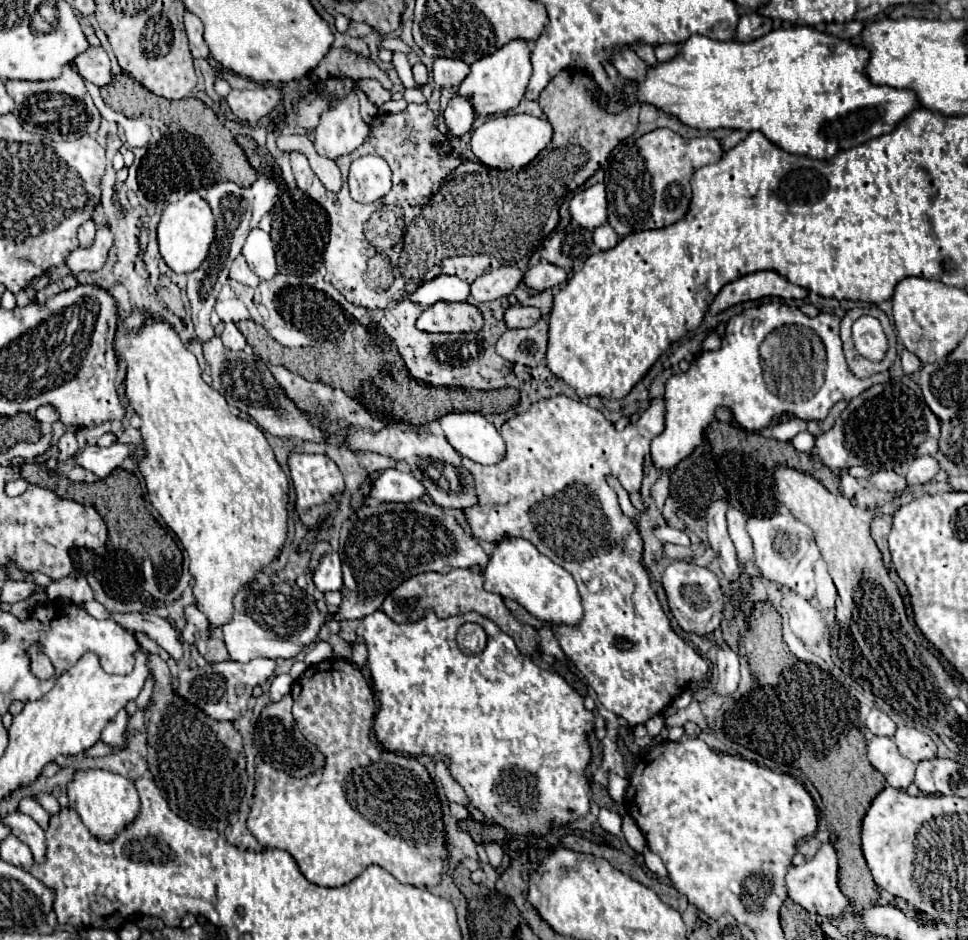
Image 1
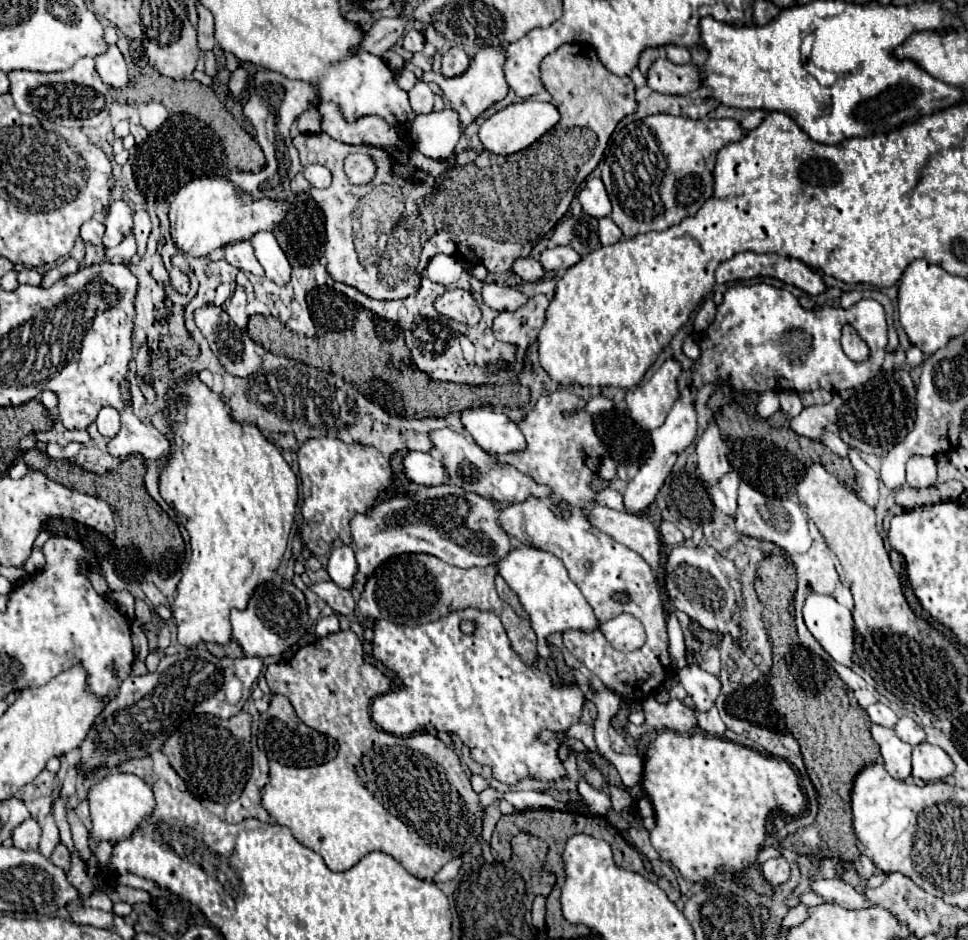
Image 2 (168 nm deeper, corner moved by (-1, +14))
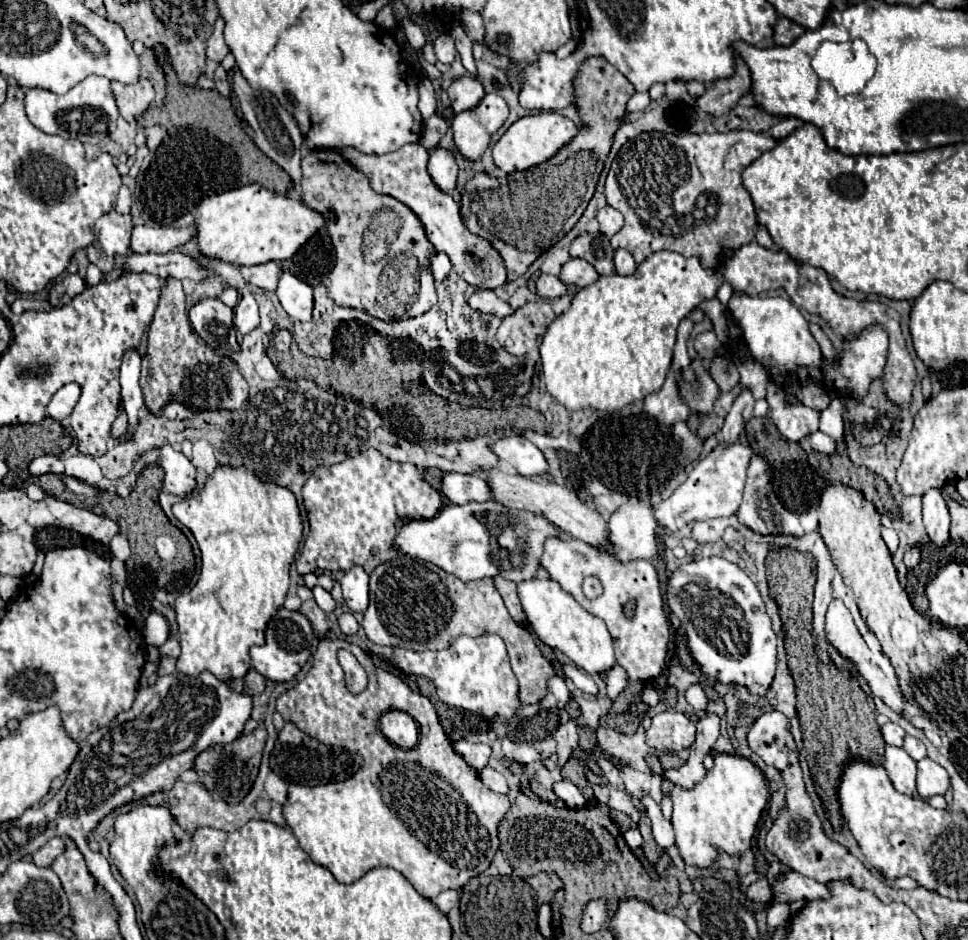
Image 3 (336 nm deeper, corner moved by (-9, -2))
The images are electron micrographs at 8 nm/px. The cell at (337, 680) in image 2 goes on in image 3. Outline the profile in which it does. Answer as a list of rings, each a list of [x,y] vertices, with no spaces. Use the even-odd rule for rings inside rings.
[[[321,640],[313,656],[311,670],[301,682],[277,698],[277,710],[285,722],[293,720],[311,738],[331,746],[341,746],[361,756],[361,768],[353,774],[353,778],[321,786],[289,784],[287,802],[283,804],[283,818],[299,840],[299,846],[315,864],[325,866],[337,882],[351,884],[371,868],[391,866],[399,870],[421,896],[433,900],[443,890],[463,888],[473,876],[489,868],[495,852],[499,850],[497,826],[509,810],[509,798],[507,794],[495,794],[481,784],[479,774],[451,750],[433,704],[421,696],[419,690],[415,692],[411,686],[407,686],[403,678],[377,668],[367,652],[355,644],[349,644],[347,640]],[[339,648],[353,652],[369,676],[369,684],[361,694],[351,694],[345,688],[343,670],[337,662]],[[387,710],[405,710],[421,726],[419,742],[413,750],[401,750],[381,734],[377,722]]]

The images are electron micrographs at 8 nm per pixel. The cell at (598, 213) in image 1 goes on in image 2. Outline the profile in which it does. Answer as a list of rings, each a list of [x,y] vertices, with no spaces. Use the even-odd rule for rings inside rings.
[[[589,178],[585,182],[583,190],[579,192],[579,202],[583,210],[593,218],[603,218],[611,214],[611,202],[601,178]]]

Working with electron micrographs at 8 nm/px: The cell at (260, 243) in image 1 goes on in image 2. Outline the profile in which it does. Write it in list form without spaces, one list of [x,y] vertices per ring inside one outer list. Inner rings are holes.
[[[257,232],[251,238],[251,244],[255,248],[259,264],[265,270],[265,276],[279,286],[287,284],[287,280],[291,278],[291,264],[283,250],[279,248],[275,236],[271,232]]]

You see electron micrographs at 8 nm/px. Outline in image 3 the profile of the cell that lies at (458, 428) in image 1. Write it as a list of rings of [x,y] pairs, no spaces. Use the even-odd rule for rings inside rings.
[[[501,436],[491,442],[491,450],[499,460],[511,464],[521,476],[533,478],[549,470],[543,452],[525,436]]]

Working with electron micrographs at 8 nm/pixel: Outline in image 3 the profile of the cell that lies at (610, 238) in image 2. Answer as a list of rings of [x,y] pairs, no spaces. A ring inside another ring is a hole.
[[[623,248],[615,250],[613,262],[615,262],[615,272],[617,274],[631,274],[635,270],[635,266],[637,266],[635,260],[633,260],[633,256],[627,250],[623,250]]]

